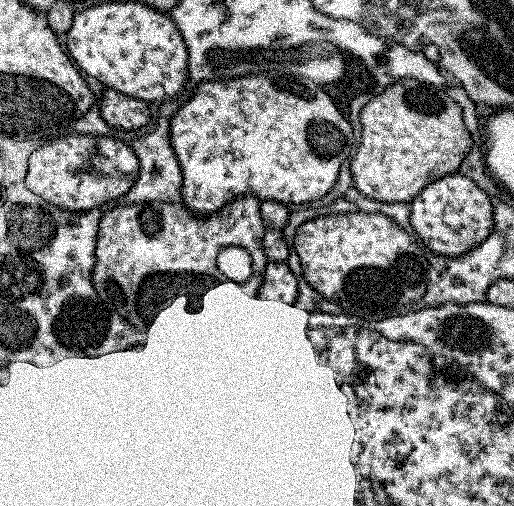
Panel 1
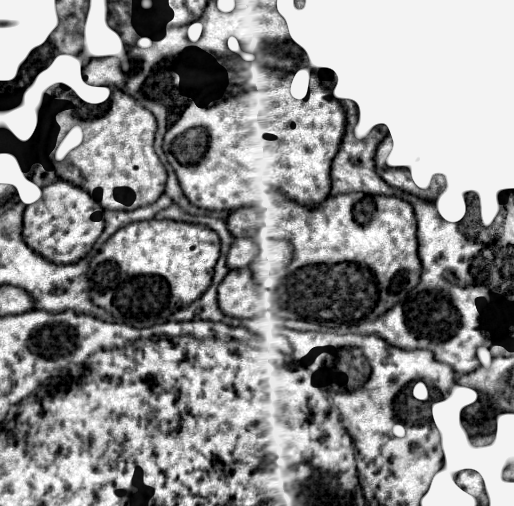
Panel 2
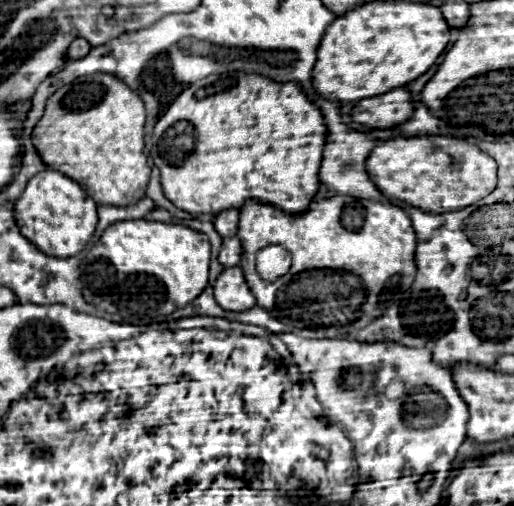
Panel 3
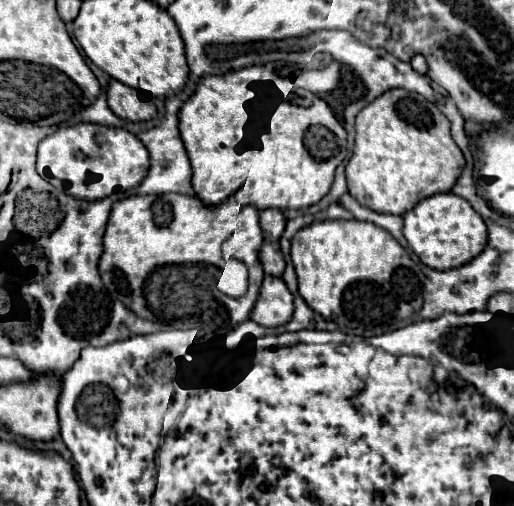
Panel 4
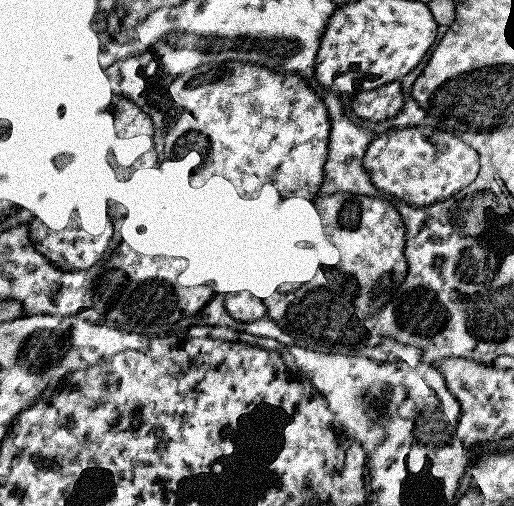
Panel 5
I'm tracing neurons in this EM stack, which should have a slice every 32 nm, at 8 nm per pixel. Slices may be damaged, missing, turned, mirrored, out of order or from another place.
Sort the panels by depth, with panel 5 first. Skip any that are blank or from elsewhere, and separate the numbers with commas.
5, 3, 4, 1, 2

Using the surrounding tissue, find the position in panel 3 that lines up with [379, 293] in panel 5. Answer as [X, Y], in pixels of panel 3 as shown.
[384, 297]

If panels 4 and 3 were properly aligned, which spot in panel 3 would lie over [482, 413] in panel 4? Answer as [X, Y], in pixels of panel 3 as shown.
[32, 404]

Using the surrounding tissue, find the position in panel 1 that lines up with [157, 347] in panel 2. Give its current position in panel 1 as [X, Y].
[357, 339]

